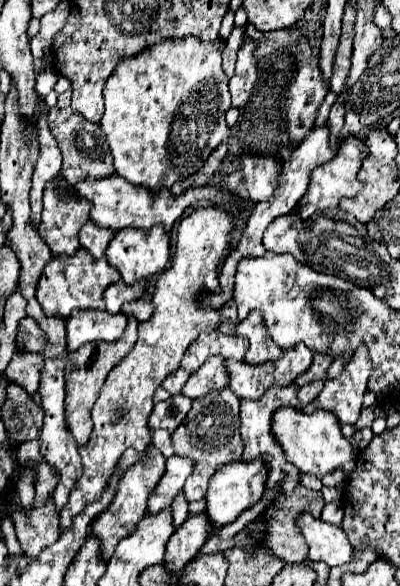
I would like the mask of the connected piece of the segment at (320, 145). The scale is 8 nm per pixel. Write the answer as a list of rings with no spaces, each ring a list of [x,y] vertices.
[[[328,125],[316,127],[316,129],[304,139],[304,143],[302,143],[298,149],[292,151],[290,159],[284,161],[284,165],[282,165],[278,189],[272,193],[272,197],[270,197],[268,201],[256,203],[256,207],[254,207],[250,219],[248,219],[248,225],[246,225],[244,233],[242,233],[242,239],[240,239],[238,247],[236,247],[238,257],[258,257],[258,255],[264,255],[264,253],[266,253],[266,249],[264,249],[264,245],[262,245],[262,233],[264,233],[264,229],[270,225],[272,219],[290,213],[290,211],[298,205],[298,201],[304,197],[304,193],[306,193],[306,189],[308,189],[310,173],[312,173],[318,165],[322,165],[324,161],[330,161],[334,155],[336,155],[336,149],[330,147]]]

